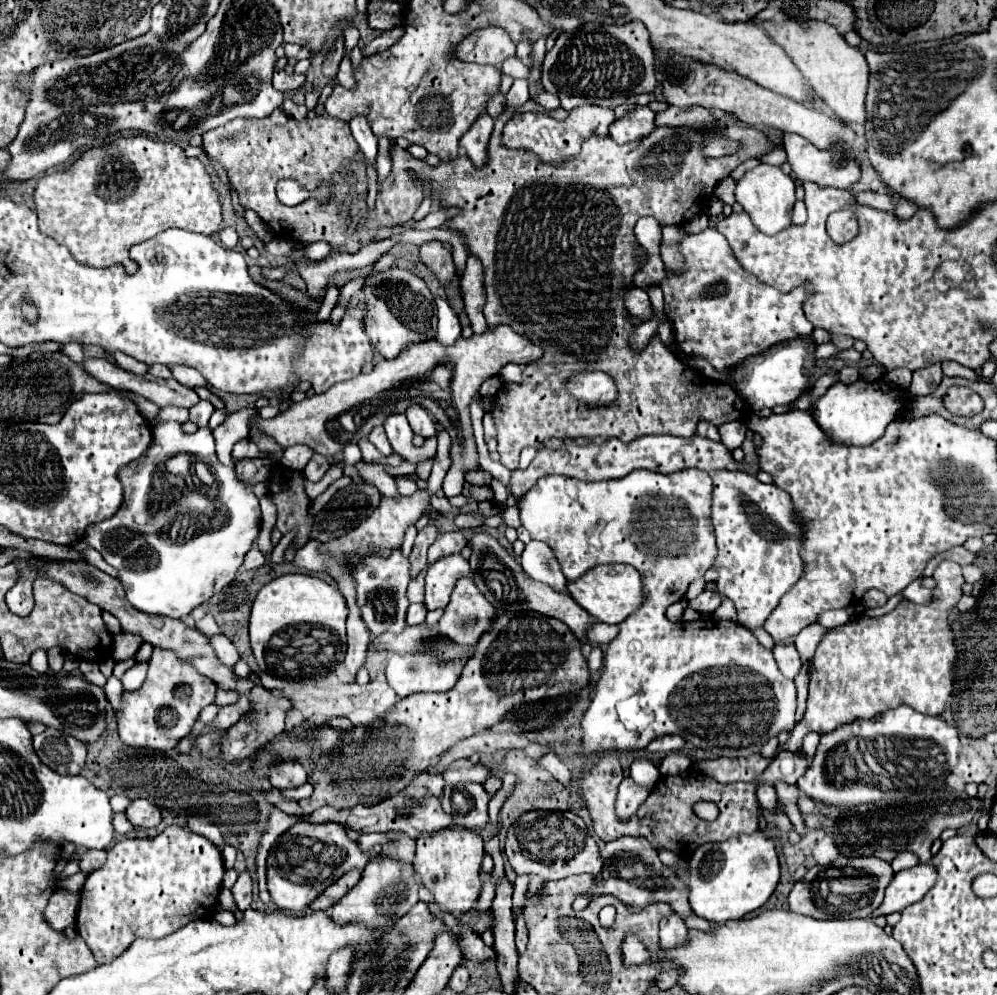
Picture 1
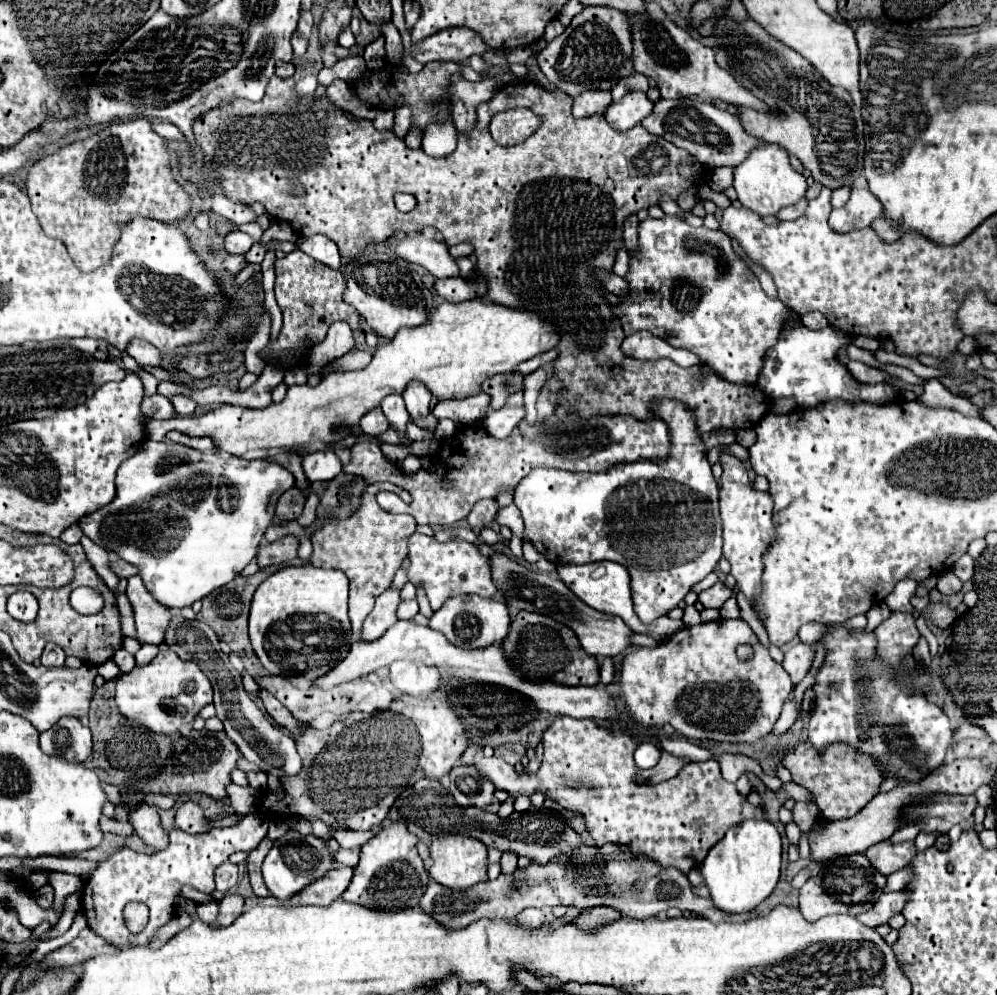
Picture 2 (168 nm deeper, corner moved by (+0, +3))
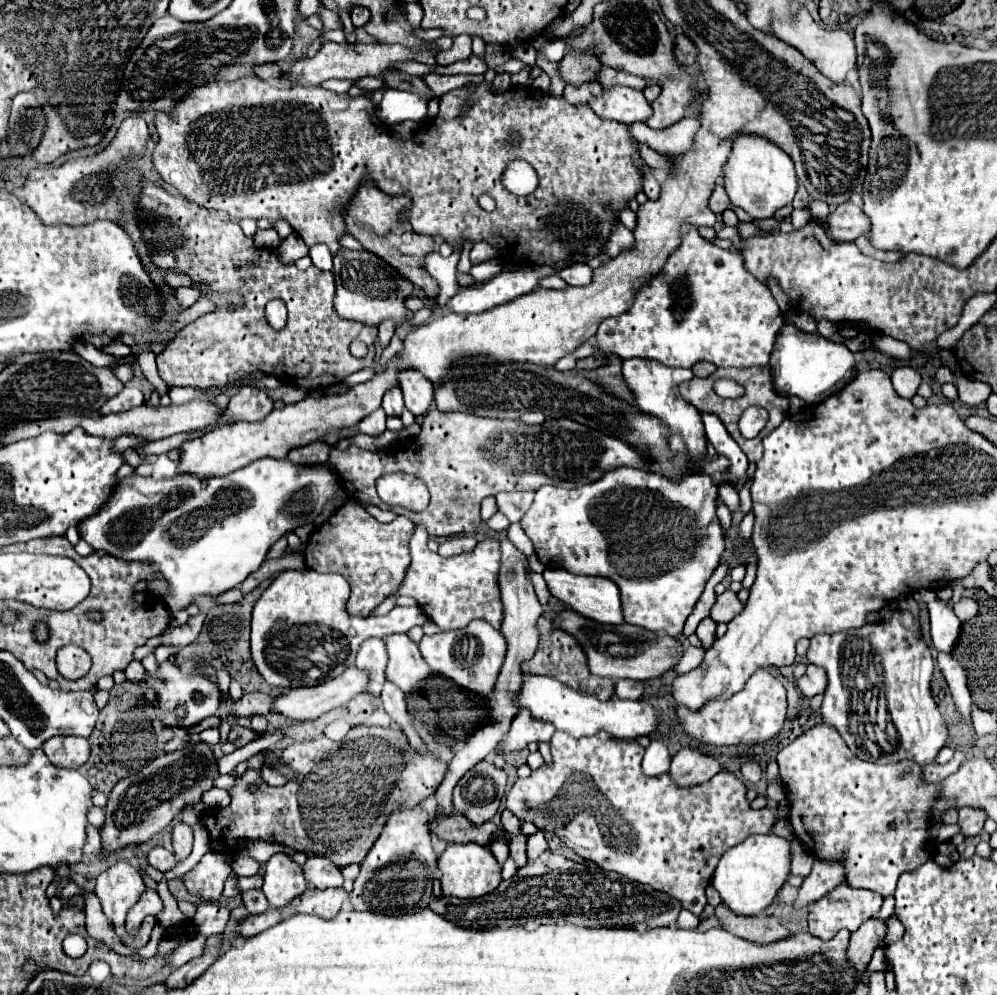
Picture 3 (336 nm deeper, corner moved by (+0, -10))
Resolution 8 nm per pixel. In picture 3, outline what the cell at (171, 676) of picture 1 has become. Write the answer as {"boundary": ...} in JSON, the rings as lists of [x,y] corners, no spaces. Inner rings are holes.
{"boundary":[[[169,660],[159,666],[159,674],[163,676],[163,680],[157,680],[157,678],[149,676],[147,682],[141,682],[141,688],[143,690],[147,690],[147,688],[157,690],[159,704],[155,706],[155,712],[157,712],[157,716],[163,724],[177,726],[177,728],[189,728],[189,726],[195,726],[201,720],[205,720],[205,718],[209,718],[217,712],[221,692],[217,688],[217,684],[213,684],[205,676],[201,676],[193,670],[179,670]]]}

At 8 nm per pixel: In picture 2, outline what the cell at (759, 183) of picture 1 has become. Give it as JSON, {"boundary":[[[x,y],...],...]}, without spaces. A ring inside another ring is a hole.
{"boundary":[[[765,145],[761,149],[753,149],[753,153],[749,153],[749,157],[739,167],[735,167],[733,187],[743,207],[765,217],[765,215],[777,215],[783,207],[797,203],[807,191],[807,179],[801,173],[793,171],[793,167],[789,165],[789,155],[783,147]]]}

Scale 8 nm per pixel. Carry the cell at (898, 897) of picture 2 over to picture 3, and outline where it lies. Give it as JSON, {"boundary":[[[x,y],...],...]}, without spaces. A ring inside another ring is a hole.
{"boundary":[[[873,918],[863,922],[859,930],[851,934],[847,956],[849,956],[849,964],[857,970],[857,978],[863,974],[863,970],[871,962],[873,950],[883,938],[885,938],[885,920],[873,920]]]}

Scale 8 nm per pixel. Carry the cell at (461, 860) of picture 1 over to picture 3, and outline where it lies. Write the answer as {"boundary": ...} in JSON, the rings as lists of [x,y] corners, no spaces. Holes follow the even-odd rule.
{"boundary":[[[473,842],[467,844],[449,844],[439,858],[441,870],[441,888],[443,896],[457,898],[481,898],[493,892],[501,884],[501,866],[495,860],[489,846],[477,846]]]}

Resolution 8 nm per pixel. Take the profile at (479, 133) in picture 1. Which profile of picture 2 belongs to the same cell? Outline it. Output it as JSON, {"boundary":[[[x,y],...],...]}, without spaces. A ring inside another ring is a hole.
{"boundary":[[[459,79],[453,83],[455,89],[451,89],[451,101],[453,101],[453,123],[457,127],[459,135],[467,135],[477,125],[477,105],[483,101],[489,101],[497,89],[497,83],[493,79],[483,79],[479,83],[471,83],[465,79]]]}

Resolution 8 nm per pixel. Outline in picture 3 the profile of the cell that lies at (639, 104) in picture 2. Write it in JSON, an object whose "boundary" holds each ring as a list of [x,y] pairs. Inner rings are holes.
{"boundary":[[[627,86],[603,88],[603,94],[591,98],[589,106],[593,108],[595,114],[621,124],[645,122],[653,114],[651,104],[645,100],[643,92]]]}

